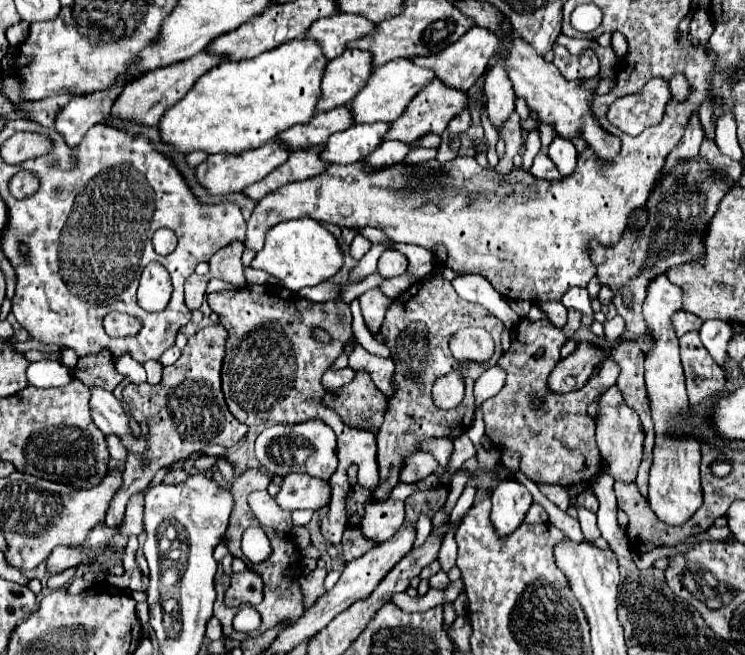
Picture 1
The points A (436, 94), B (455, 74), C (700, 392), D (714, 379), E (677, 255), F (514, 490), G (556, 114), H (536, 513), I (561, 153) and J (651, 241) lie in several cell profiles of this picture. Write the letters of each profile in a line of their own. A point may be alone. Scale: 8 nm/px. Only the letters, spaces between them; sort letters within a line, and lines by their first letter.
A
B
C D
E J
F
G
H
I

